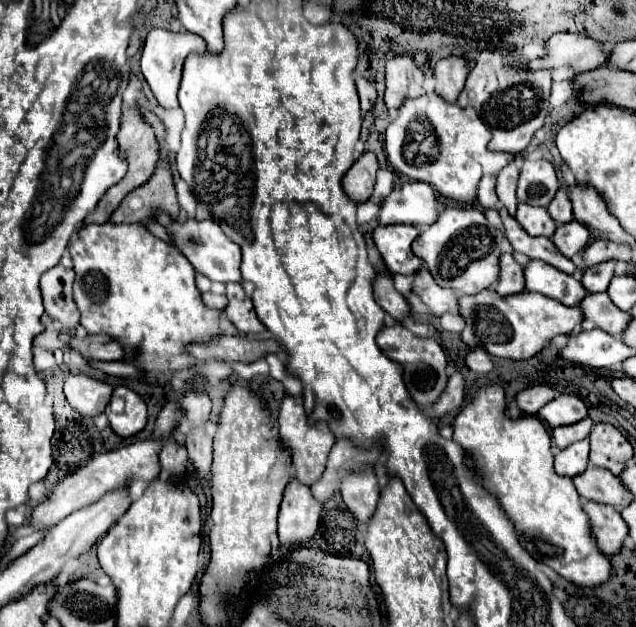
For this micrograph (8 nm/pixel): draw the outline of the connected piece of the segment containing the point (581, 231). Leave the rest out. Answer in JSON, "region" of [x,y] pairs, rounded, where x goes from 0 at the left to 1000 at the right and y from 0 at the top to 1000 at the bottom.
{"region":[[[896,352],[890,359],[881,359],[874,362],[871,368],[871,391],[877,394],[877,400],[887,407],[887,410],[899,410],[906,404],[912,404],[921,391],[925,391],[925,381],[928,381],[928,372],[918,359],[912,359],[909,352]]]}

